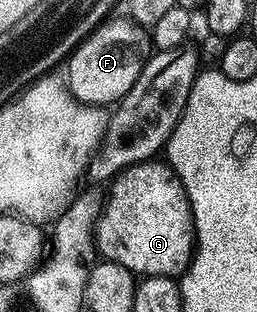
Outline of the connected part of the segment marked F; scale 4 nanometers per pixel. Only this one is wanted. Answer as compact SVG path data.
M128 17L110 18L94 26L68 56L69 92L81 103L116 105L135 84L150 56L151 35L146 28Z

